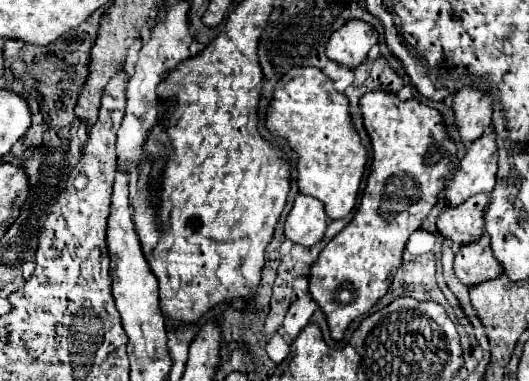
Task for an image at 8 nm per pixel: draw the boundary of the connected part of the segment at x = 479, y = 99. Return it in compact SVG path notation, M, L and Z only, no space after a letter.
M466 85L456 93L454 113L462 141L474 141L492 123L492 95L484 93L476 85Z

